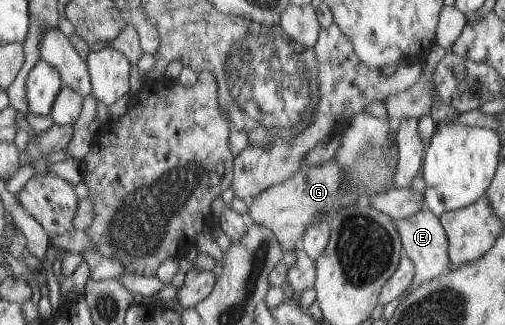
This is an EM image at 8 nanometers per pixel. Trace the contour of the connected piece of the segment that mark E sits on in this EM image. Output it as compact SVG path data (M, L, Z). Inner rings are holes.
M420 210L417 214L407 218L394 220L397 230L399 230L402 253L412 260L415 265L414 275L407 288L406 296L418 288L421 284L437 278L440 274L448 271L448 241L444 227L440 224L439 218L429 210Z

